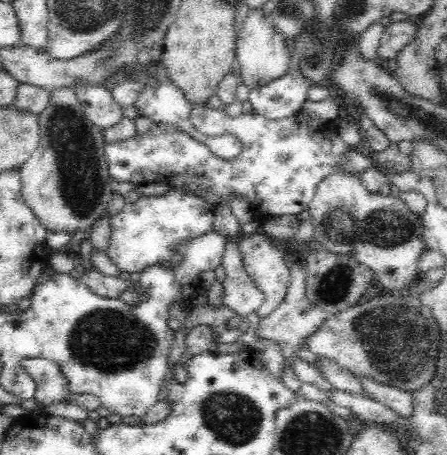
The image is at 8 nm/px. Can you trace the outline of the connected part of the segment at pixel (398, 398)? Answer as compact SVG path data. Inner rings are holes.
M358 376L358 382L360 382L362 392L368 398L372 398L372 400L376 400L380 404L386 404L398 416L408 418L412 414L412 394L410 392L406 392L402 388L388 386L384 382L376 382L370 376Z

